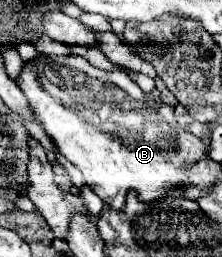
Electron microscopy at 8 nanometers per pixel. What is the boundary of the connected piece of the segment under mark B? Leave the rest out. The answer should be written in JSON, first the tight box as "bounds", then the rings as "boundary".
{"bounds":[16,54,206,210],"boundary":[[[38,54],[34,60],[22,64],[16,86],[24,92],[34,116],[52,138],[56,150],[68,162],[72,162],[82,172],[90,188],[116,210],[124,206],[124,196],[130,190],[134,190],[142,202],[152,202],[168,194],[182,196],[176,186],[188,184],[184,168],[206,154],[202,140],[178,126],[172,106],[160,106],[154,100],[142,98],[142,90],[130,80],[126,72],[98,70],[82,56]]]}

